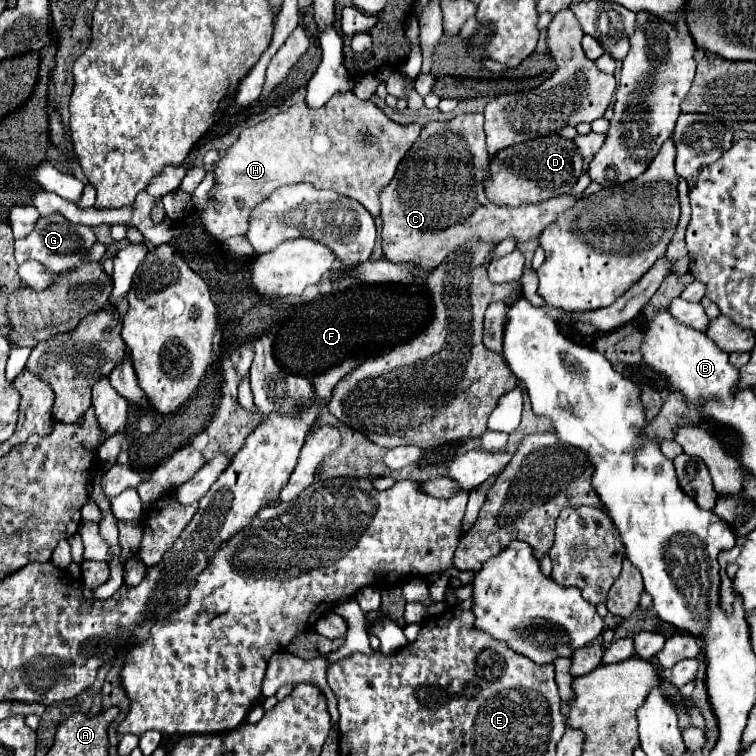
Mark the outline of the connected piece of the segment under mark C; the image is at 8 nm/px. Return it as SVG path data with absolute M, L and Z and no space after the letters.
M481 113L457 115L451 121L425 125L417 143L399 163L391 183L379 191L385 257L393 263L411 261L421 269L433 269L447 253L463 247L467 241L501 243L503 239L513 239L521 245L537 239L545 225L555 223L559 213L573 209L583 199L561 195L535 205L493 205L483 193L485 161L489 161L489 153Z

